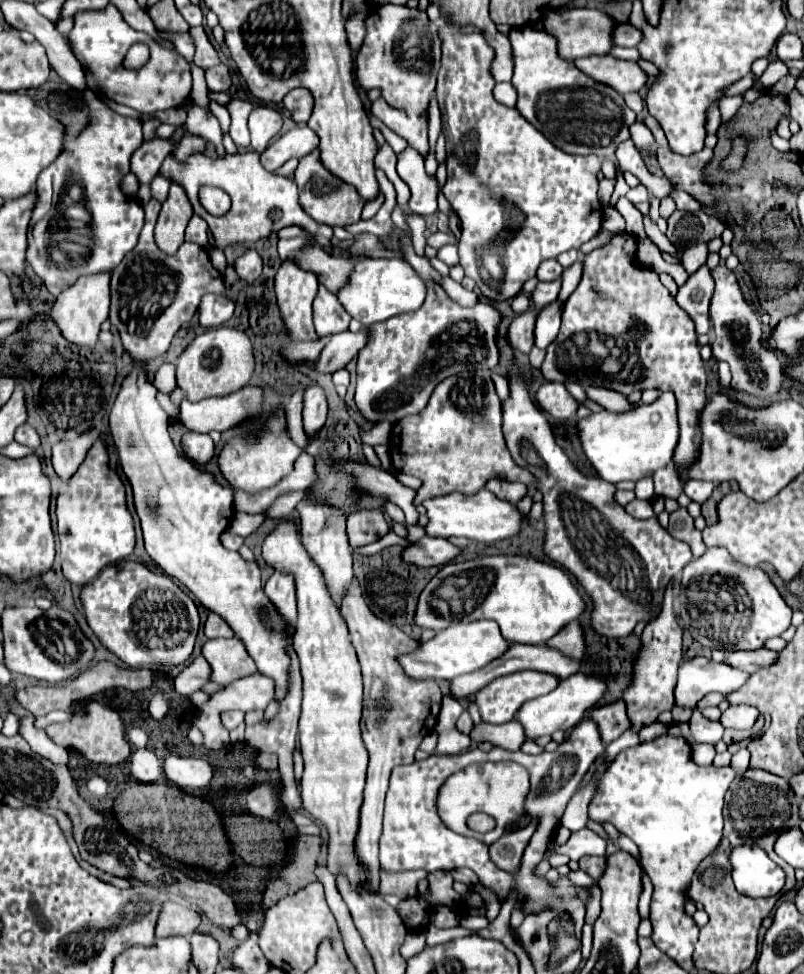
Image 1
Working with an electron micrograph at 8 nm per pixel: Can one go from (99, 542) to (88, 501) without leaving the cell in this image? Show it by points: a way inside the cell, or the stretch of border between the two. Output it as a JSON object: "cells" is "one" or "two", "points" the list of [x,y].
{"cells":"one","points":[[104,534]]}

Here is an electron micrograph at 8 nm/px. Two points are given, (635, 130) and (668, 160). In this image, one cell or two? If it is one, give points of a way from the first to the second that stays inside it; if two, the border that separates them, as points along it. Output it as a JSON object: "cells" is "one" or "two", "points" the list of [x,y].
{"cells":"two","points":[[642,116],[645,126],[653,132],[655,142],[657,142],[658,158]]}

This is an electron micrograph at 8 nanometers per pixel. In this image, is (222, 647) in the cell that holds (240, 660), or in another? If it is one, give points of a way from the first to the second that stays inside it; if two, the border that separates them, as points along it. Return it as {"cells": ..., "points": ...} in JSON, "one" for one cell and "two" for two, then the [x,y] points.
{"cells":"one","points":[[231,655]]}

